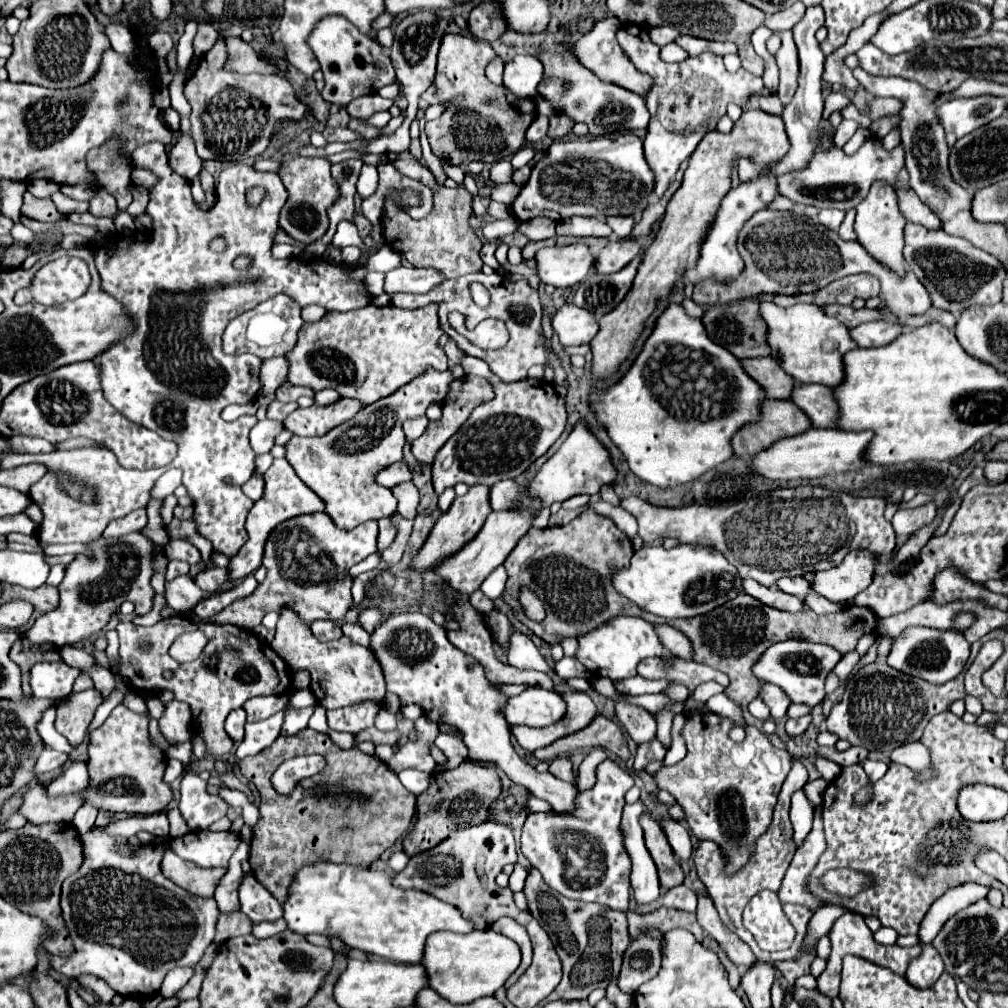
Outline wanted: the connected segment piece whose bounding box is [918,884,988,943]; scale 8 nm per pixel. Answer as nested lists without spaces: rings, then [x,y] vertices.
[[[960,884],[958,888],[952,888],[950,892],[940,896],[936,904],[930,906],[926,920],[922,920],[922,932],[918,934],[920,943],[931,943],[948,918],[956,916],[960,910],[976,904],[978,900],[986,898],[986,894],[988,888],[982,888],[980,884]]]

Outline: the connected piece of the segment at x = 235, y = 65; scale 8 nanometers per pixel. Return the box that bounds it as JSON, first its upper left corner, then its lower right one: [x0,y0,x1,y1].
[224,36,276,74]

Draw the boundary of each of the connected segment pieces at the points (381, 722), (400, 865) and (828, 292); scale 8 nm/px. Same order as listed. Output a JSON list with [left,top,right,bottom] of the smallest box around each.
[[375,710,396,732],[388,852,410,872],[774,274,880,306]]

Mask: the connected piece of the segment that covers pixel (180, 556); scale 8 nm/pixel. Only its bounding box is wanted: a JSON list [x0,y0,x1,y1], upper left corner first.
[165,538,200,564]

